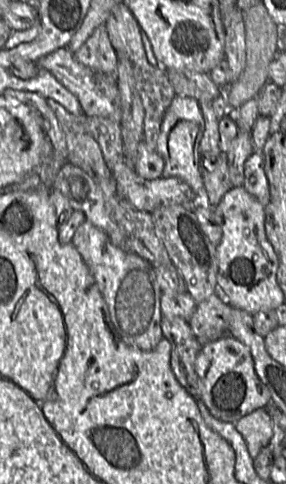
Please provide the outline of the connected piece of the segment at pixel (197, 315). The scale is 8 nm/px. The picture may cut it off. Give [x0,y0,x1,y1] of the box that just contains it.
[188,296,232,345]

